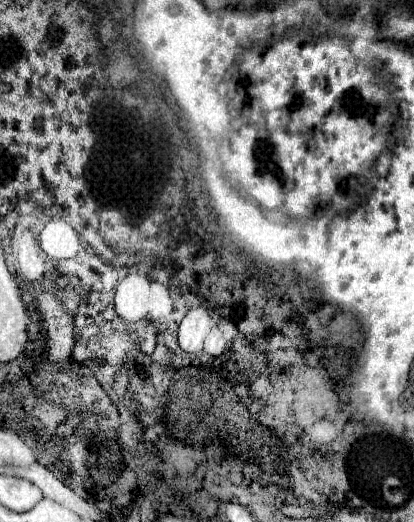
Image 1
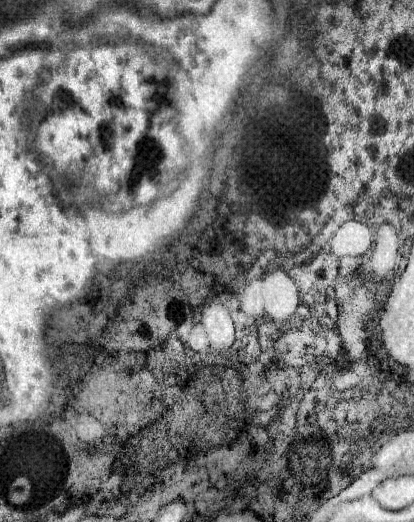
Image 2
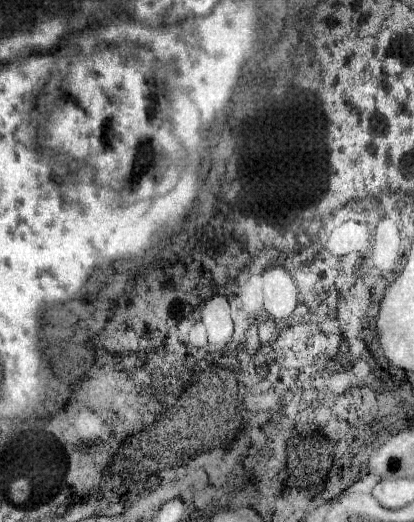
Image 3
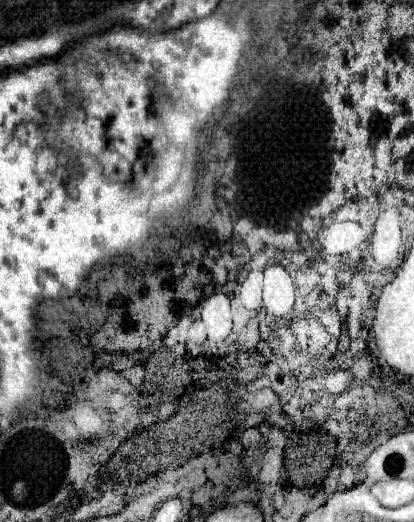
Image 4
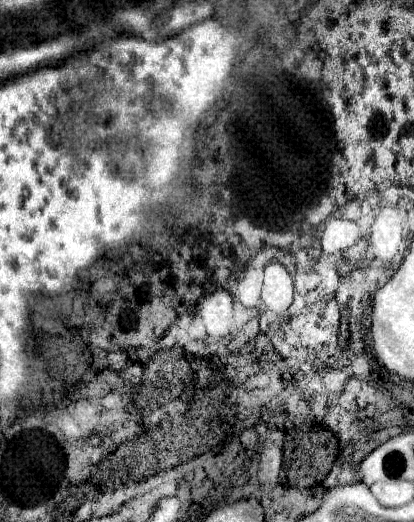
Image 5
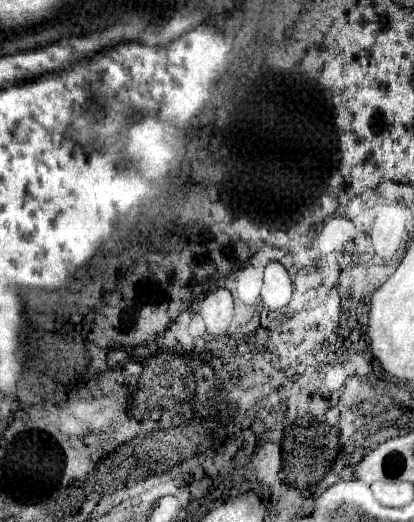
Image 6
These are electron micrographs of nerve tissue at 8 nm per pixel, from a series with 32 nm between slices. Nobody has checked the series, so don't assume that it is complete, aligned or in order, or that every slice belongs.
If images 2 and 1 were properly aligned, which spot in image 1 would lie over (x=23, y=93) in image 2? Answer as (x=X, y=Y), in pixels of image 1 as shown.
(x=390, y=93)

